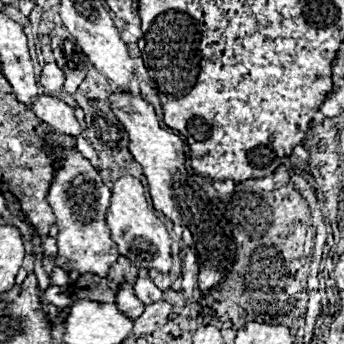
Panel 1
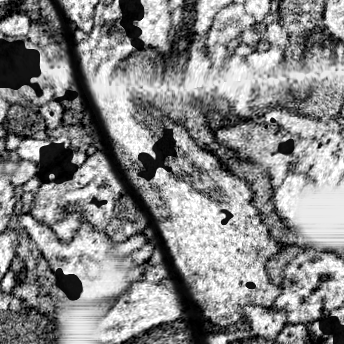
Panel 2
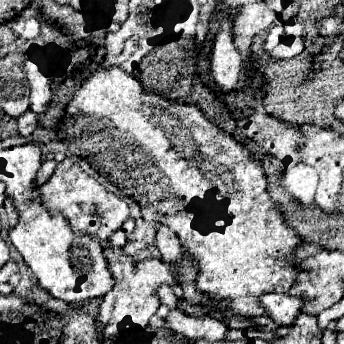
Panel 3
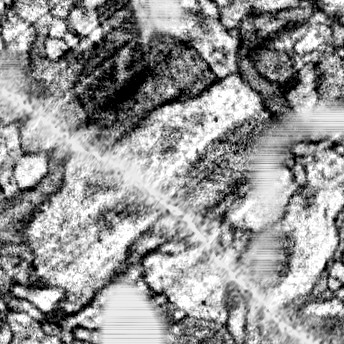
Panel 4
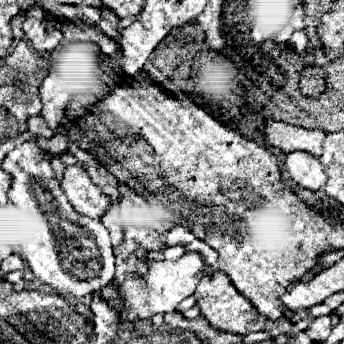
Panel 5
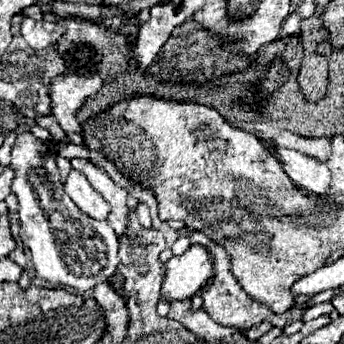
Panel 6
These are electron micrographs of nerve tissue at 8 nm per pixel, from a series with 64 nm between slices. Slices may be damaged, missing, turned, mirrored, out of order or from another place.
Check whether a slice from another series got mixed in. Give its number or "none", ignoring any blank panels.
1

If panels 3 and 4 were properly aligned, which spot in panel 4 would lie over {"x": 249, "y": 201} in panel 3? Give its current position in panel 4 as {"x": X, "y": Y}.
{"x": 87, "y": 195}

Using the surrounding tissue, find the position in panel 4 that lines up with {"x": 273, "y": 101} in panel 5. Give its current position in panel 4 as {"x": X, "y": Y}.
{"x": 77, "y": 108}

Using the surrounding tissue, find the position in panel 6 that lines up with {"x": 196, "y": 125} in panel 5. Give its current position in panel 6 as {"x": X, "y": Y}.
{"x": 202, "y": 117}

